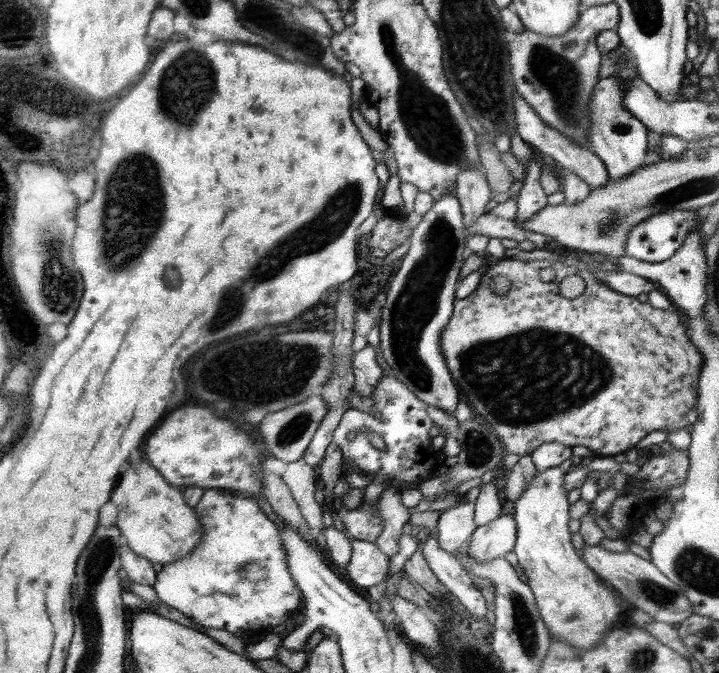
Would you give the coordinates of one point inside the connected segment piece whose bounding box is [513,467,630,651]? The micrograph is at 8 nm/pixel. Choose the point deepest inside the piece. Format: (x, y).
(577, 608)

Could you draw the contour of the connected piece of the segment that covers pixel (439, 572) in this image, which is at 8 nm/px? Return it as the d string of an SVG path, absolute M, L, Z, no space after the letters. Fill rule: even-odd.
M435 527L426 528L421 534L423 542L420 549L436 578L450 591L450 594L454 594L460 600L460 604L470 614L486 618L488 610L483 594L472 582L467 570L463 569L463 564L440 546Z

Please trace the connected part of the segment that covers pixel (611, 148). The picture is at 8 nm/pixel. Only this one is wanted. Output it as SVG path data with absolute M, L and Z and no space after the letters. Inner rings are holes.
M620 77L601 78L592 89L589 104L591 127L587 134L590 150L594 151L602 162L608 177L612 181L624 179L644 164L648 150L645 124L622 105L625 97L625 86Z

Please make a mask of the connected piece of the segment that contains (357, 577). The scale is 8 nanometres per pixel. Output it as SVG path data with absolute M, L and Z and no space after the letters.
M350 539L350 544L353 549L346 566L348 578L364 588L384 582L389 574L391 558L375 542Z

